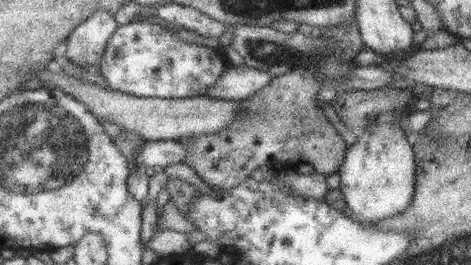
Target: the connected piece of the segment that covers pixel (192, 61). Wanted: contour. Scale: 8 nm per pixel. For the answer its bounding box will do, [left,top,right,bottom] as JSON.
[98,21,230,98]

